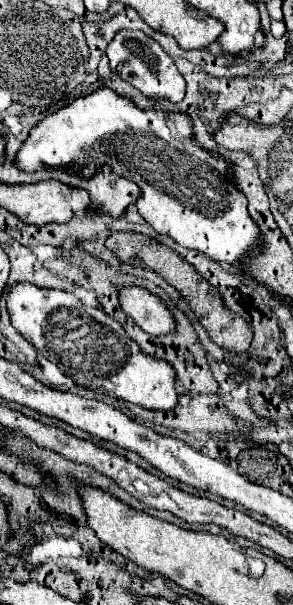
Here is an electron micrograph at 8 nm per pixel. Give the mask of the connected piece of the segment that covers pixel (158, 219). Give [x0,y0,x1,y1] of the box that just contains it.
[17,88,261,268]

